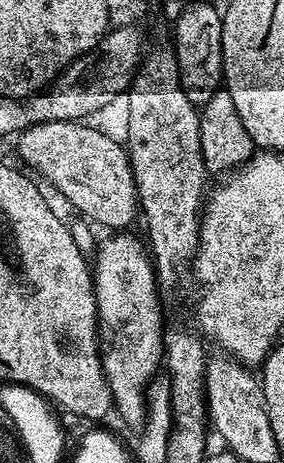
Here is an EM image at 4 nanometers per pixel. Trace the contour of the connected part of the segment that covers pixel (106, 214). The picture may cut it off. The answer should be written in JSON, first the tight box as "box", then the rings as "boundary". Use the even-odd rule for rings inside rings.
{"box":[16,121,138,231],"boundary":[[[43,121],[19,134],[16,149],[29,165],[27,168],[37,178],[45,177],[82,216],[109,225],[112,231],[127,230],[128,224],[138,217],[136,180],[127,148],[88,124],[92,123]]]}

